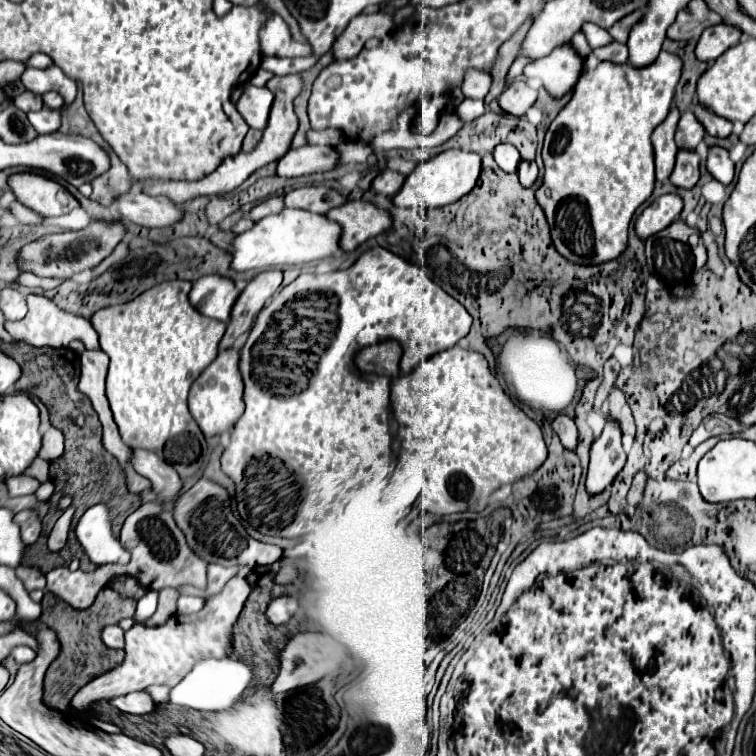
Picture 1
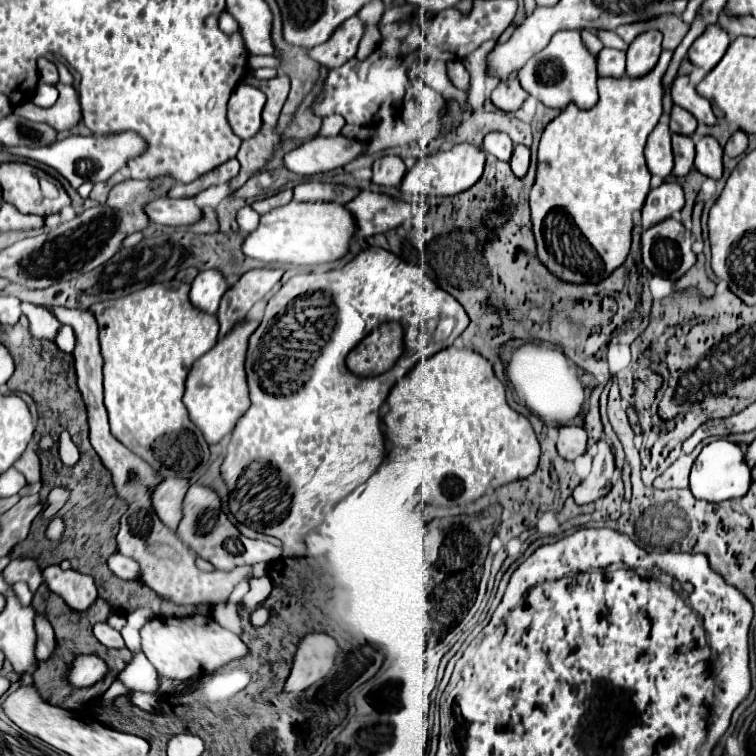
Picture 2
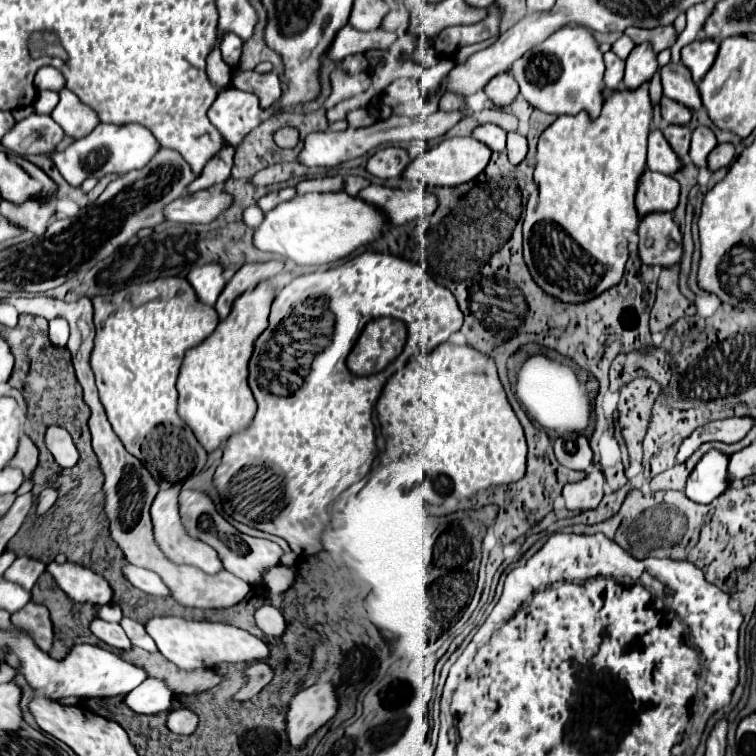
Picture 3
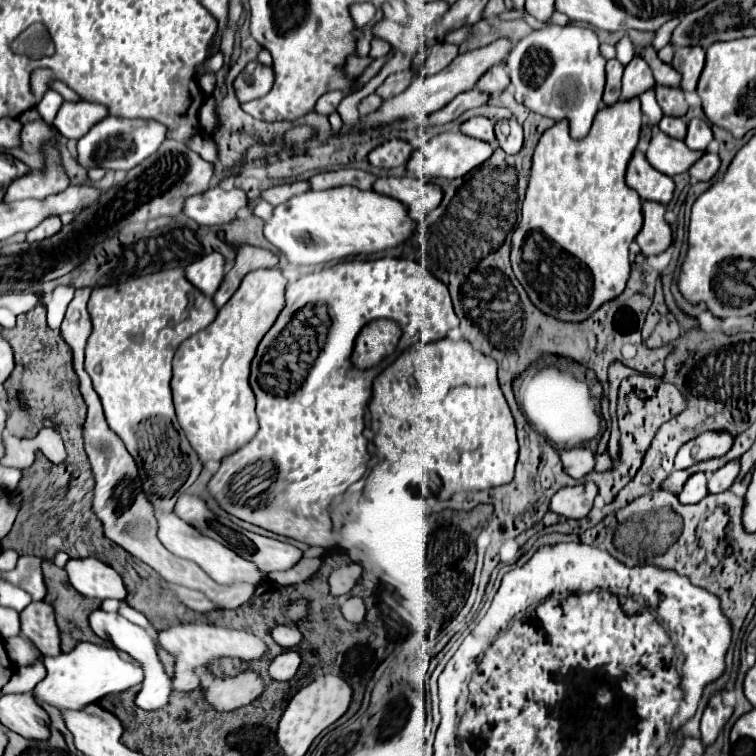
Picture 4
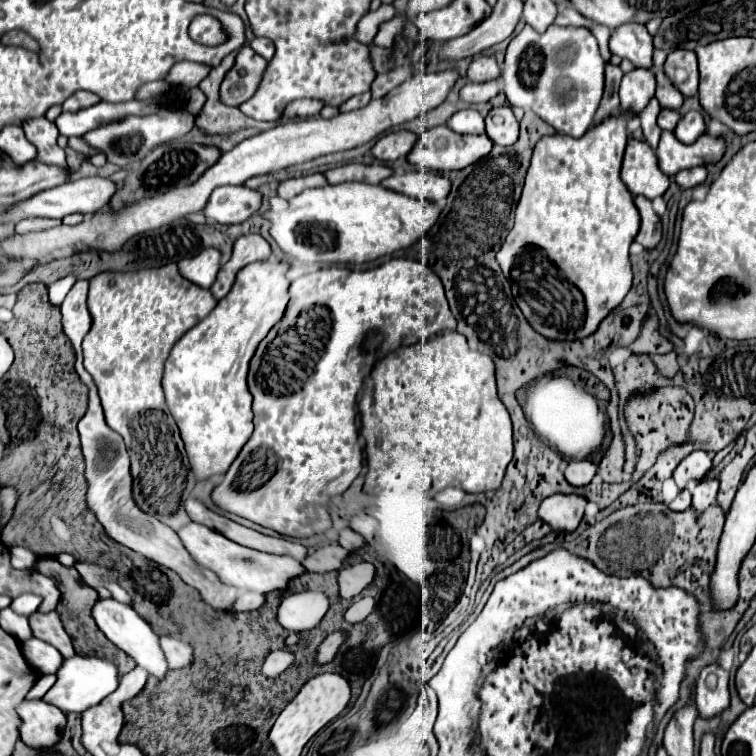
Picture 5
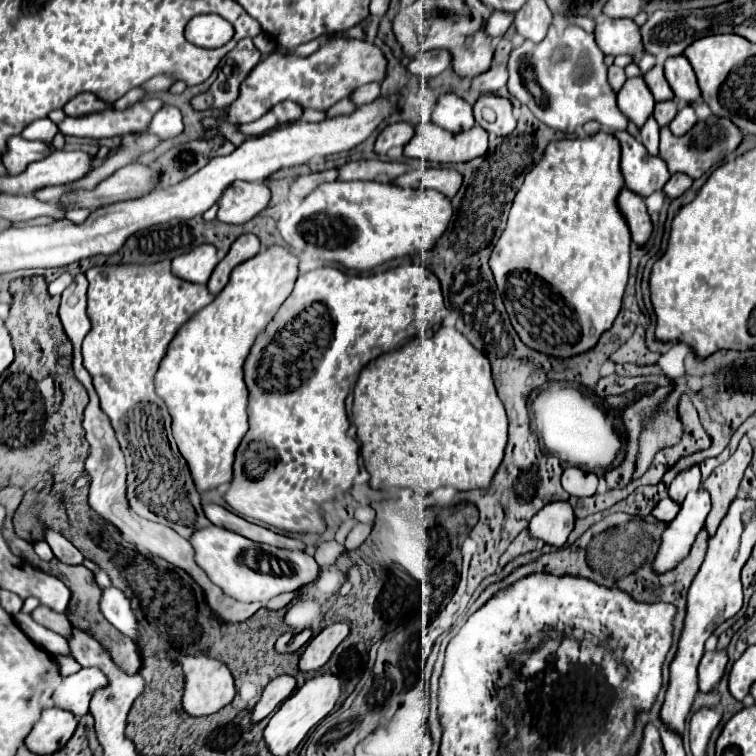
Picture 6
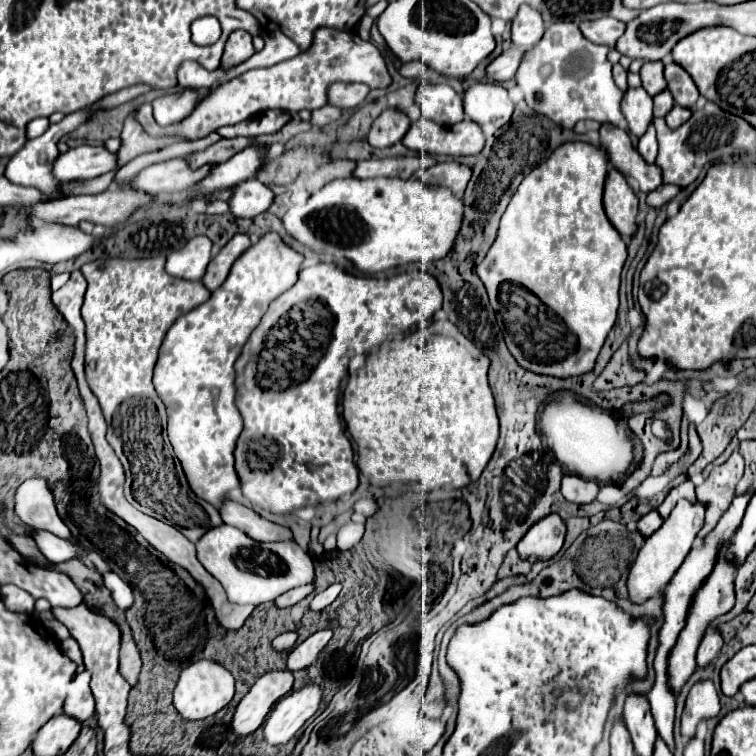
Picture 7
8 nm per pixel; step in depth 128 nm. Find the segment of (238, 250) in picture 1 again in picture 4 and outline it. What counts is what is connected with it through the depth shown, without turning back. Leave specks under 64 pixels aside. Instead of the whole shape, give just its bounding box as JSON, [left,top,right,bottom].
[264,186,416,264]

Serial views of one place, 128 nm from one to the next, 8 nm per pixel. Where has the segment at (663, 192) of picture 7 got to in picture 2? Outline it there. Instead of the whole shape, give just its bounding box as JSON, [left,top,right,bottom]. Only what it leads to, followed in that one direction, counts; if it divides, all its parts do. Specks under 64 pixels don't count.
[724,130,748,156]

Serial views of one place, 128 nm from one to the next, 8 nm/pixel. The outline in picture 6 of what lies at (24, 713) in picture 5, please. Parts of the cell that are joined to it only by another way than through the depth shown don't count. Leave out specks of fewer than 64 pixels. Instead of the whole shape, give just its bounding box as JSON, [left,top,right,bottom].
[24,706,78,754]

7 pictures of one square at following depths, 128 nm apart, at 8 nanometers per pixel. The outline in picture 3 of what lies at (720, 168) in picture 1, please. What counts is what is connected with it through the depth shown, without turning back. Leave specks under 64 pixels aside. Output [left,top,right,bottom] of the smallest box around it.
[690,126,718,168]

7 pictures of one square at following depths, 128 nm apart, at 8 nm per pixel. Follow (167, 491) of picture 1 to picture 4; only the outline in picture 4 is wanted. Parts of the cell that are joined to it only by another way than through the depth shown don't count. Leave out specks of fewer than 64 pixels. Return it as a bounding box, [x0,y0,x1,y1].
[154,508,264,584]

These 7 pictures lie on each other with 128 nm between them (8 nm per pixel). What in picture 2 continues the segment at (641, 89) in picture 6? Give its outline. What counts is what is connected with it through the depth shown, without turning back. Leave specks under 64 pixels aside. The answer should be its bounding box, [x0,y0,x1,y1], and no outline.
[626,30,662,76]

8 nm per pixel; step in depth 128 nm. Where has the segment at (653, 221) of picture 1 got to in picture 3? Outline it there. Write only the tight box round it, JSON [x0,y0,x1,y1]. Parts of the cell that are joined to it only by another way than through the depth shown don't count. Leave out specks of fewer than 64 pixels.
[636,170,680,218]

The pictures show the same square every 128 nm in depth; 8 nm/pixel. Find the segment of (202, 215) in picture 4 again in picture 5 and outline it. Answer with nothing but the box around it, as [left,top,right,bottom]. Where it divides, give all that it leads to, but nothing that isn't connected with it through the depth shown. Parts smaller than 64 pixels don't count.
[202,186,262,224]

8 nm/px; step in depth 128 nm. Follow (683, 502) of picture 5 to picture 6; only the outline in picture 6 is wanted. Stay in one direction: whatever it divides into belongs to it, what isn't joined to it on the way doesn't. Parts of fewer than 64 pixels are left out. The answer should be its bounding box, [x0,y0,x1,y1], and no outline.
[652,498,680,522]

